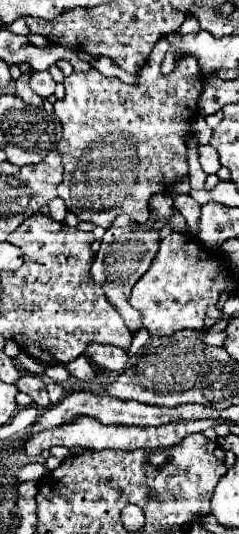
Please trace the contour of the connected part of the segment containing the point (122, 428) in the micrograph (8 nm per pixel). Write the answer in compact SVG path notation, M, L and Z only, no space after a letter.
M75 417L71 423L63 423L59 427L53 429L45 429L37 435L33 435L31 439L25 441L25 451L27 455L35 457L41 453L41 449L49 449L53 445L65 445L65 447L83 447L83 449L91 449L91 451L103 451L103 449L167 449L177 445L185 435L197 433L197 431L205 431L209 427L217 427L221 425L221 419L203 419L203 421L171 421L159 427L143 427L143 425L103 425L101 421L93 419L93 417Z

